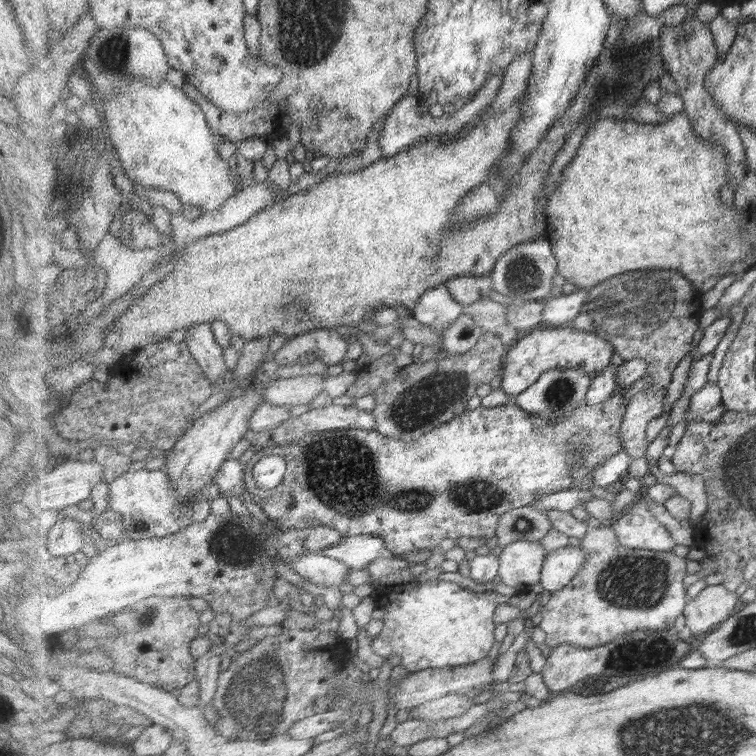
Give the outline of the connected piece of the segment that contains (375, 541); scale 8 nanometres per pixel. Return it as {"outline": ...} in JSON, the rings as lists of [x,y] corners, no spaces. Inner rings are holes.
{"outline":[[[373,535],[344,537],[331,548],[326,548],[324,555],[340,560],[350,566],[352,570],[366,570],[379,557],[388,553],[385,540]]]}

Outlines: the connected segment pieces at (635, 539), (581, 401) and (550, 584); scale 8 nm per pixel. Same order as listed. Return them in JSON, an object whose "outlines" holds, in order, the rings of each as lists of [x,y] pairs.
{"outlines":[[[[643,487],[635,500],[625,508],[623,515],[611,523],[611,527],[616,532],[620,543],[628,548],[659,552],[673,550],[678,542],[674,539],[669,527],[652,513],[652,509],[648,507],[651,503],[655,503],[655,500],[644,492]]],[[[552,368],[541,375],[541,378],[529,387],[523,394],[513,398],[514,404],[544,419],[556,419],[567,416],[569,411],[575,410],[580,406],[587,405],[587,393],[591,386],[593,377],[585,371],[571,368]]],[[[579,546],[548,551],[540,584],[551,593],[563,590],[573,582],[585,561],[586,552]]]]}

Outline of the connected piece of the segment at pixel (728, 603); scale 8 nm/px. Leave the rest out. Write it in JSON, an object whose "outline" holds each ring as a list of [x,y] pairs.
{"outline":[[[707,585],[684,610],[691,636],[714,632],[735,614],[737,604],[739,595],[727,590],[725,585]]]}

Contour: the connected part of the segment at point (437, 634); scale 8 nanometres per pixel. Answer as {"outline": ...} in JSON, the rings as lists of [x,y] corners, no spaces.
{"outline":[[[407,579],[402,585],[388,586],[388,585],[379,585],[377,592],[374,593],[374,598],[376,604],[381,607],[385,607],[387,610],[386,618],[383,620],[382,631],[379,636],[373,638],[373,650],[375,650],[376,654],[383,658],[389,658],[389,656],[398,656],[401,658],[401,665],[403,668],[407,670],[408,673],[419,673],[421,671],[439,668],[455,668],[455,667],[463,667],[466,665],[471,665],[474,663],[479,663],[481,660],[485,660],[487,656],[489,656],[489,652],[491,652],[491,648],[493,648],[493,644],[495,644],[495,608],[499,606],[499,604],[514,604],[515,597],[507,597],[503,594],[499,594],[495,591],[491,591],[491,593],[483,593],[482,592],[473,592],[473,590],[467,590],[467,588],[463,588],[463,586],[459,586],[459,584],[455,584],[455,582],[426,582],[425,584],[421,584],[416,580]]]}

